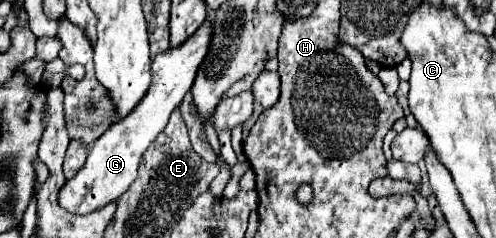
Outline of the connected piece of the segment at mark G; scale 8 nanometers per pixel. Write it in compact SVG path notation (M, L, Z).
M210 17L186 43L182 43L176 49L172 47L154 57L150 65L150 73L152 73L150 89L146 91L142 101L124 119L118 119L90 147L86 165L72 179L68 179L58 193L58 203L62 209L74 215L88 215L104 207L106 203L116 201L134 183L142 153L160 135L160 131L166 127L170 119L170 113L182 103L184 95L190 91L196 71L206 57L208 43L210 43Z

